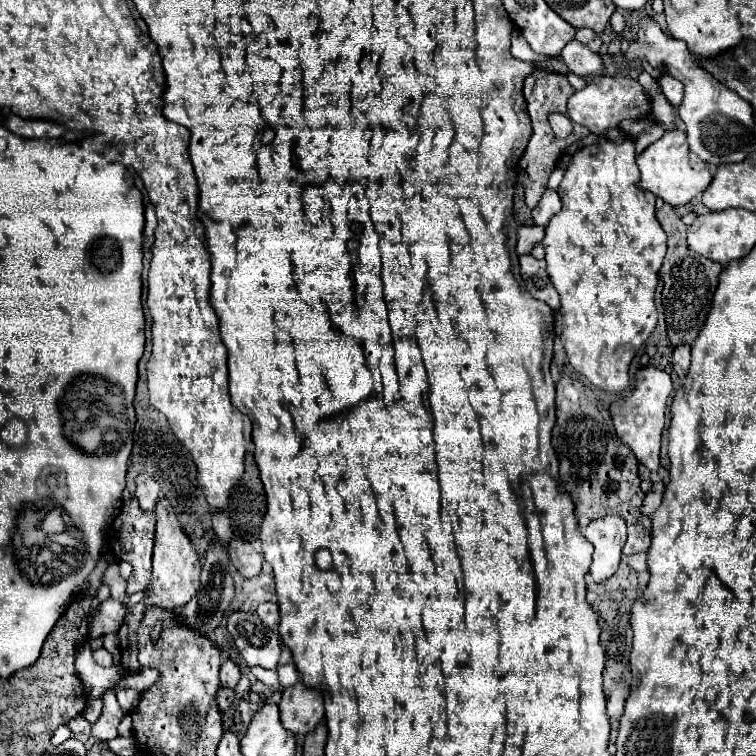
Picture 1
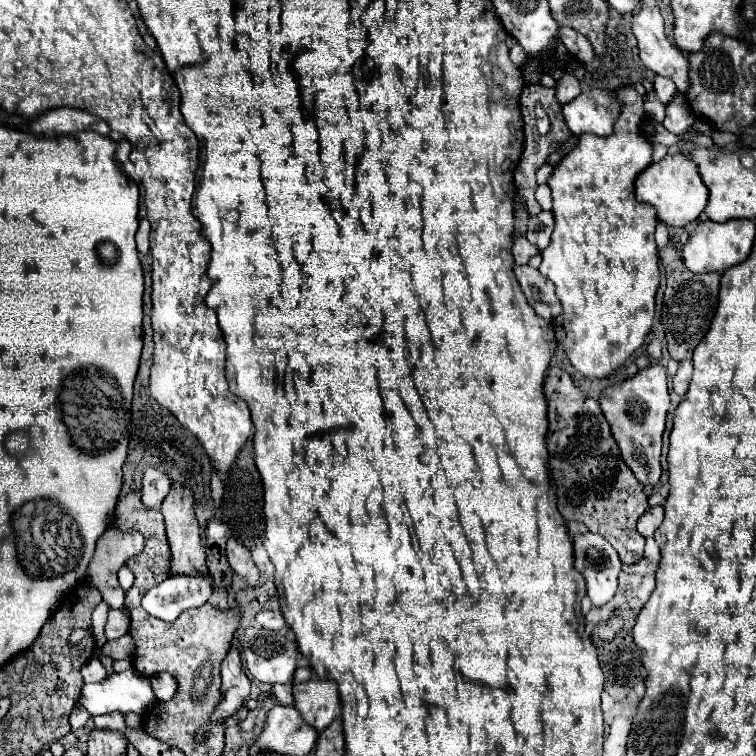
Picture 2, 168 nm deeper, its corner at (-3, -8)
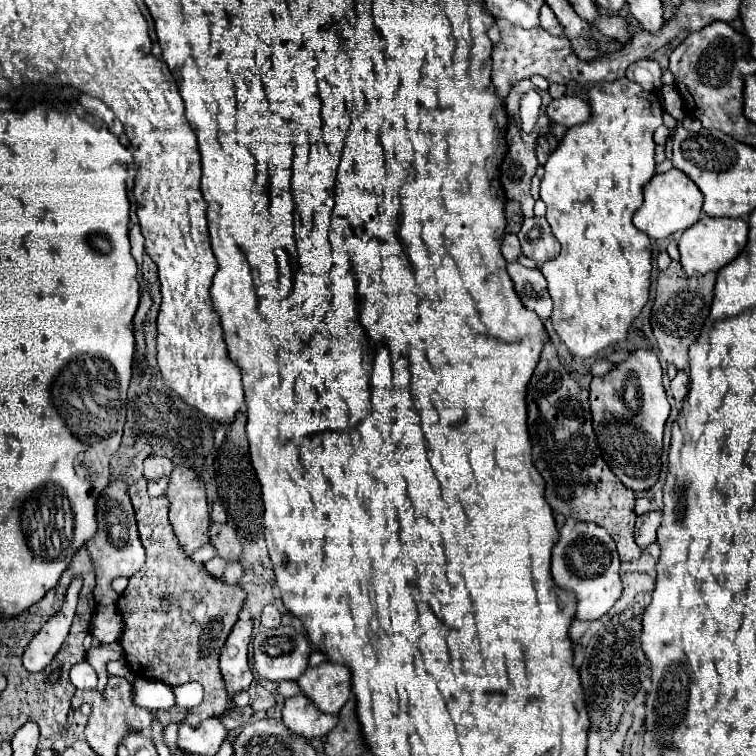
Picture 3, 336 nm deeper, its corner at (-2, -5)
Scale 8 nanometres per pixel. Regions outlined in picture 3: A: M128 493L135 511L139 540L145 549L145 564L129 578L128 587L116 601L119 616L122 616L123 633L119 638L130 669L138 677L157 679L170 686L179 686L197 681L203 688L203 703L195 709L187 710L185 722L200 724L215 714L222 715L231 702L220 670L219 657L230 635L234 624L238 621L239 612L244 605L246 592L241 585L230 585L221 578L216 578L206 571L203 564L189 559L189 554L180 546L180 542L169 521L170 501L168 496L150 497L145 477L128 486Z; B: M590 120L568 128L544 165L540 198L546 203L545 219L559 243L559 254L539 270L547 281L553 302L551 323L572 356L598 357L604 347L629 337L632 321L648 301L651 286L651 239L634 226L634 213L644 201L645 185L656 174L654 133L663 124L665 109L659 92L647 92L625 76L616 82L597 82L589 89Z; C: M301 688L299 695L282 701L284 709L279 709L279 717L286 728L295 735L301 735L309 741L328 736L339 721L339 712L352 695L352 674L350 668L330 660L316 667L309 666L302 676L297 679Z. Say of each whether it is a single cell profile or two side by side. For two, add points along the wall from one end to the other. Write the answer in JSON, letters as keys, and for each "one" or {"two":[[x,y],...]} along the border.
{"A":"one","B":"one","C":{"two":[[301,693],[305,694],[323,712],[338,714]]}}

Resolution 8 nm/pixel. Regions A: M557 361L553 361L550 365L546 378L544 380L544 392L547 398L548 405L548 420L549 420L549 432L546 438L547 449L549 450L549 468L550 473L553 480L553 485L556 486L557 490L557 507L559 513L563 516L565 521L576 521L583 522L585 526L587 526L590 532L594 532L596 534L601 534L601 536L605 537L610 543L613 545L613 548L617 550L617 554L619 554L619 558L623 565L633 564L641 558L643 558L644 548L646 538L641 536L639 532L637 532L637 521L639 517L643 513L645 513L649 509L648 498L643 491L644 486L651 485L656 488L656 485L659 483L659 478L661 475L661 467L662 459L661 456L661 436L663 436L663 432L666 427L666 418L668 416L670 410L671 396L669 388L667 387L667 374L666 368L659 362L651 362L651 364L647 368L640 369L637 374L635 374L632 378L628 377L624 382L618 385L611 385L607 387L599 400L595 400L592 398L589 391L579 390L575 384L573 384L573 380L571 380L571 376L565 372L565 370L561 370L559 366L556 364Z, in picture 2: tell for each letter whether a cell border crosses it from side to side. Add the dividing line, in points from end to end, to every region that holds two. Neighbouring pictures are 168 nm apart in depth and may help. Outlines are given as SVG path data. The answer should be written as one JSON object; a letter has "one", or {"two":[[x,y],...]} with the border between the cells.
{"A":{"two":[[598,400],[622,459],[644,485]]}}

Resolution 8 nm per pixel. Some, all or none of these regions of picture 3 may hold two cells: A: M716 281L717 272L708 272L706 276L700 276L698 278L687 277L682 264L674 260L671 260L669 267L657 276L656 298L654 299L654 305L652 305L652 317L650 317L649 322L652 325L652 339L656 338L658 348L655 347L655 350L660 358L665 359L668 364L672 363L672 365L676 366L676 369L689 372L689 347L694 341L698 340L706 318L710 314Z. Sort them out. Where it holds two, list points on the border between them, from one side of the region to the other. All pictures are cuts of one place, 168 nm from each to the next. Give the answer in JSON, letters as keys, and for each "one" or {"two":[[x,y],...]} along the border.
{"A":"one"}

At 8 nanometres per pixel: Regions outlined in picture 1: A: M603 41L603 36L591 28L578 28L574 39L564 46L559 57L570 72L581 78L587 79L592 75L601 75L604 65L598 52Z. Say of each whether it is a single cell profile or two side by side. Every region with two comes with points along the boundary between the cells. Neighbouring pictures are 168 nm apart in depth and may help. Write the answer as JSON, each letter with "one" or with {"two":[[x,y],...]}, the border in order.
{"A":{"two":[[574,39],[577,39],[597,53]]}}

